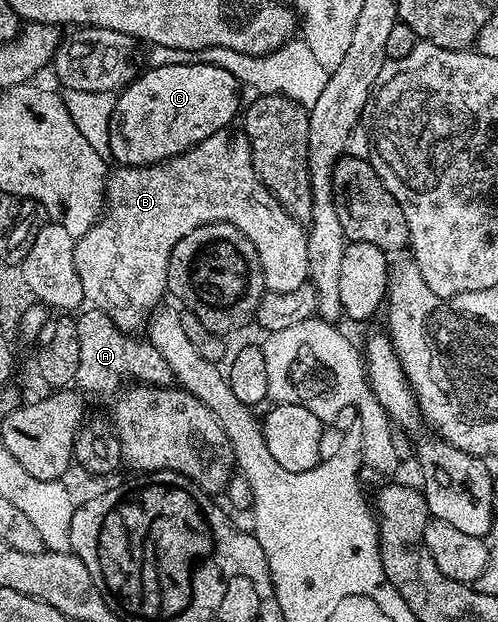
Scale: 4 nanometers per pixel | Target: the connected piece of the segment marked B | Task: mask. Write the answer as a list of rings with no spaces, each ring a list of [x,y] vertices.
[[[226,129],[211,133],[199,145],[187,149],[182,155],[147,167],[117,165],[108,172],[105,181],[103,210],[91,230],[76,236],[73,253],[75,273],[83,283],[85,303],[90,308],[107,313],[121,331],[137,333],[146,326],[147,316],[167,295],[165,270],[171,257],[171,249],[191,229],[199,229],[205,223],[230,223],[255,245],[263,269],[266,288],[273,293],[291,293],[293,289],[309,281],[306,228],[291,218],[287,209],[272,195],[253,168],[251,145],[244,130]]]

